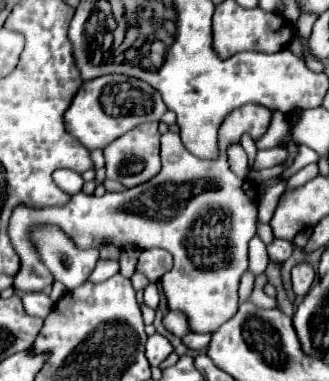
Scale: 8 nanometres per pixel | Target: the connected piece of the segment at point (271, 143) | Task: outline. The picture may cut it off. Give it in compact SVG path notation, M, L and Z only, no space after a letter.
M273 111L271 123L269 123L265 135L255 141L257 149L273 149L273 147L277 147L283 141L283 137L287 135L287 131L289 131L289 123L287 123L285 113Z

